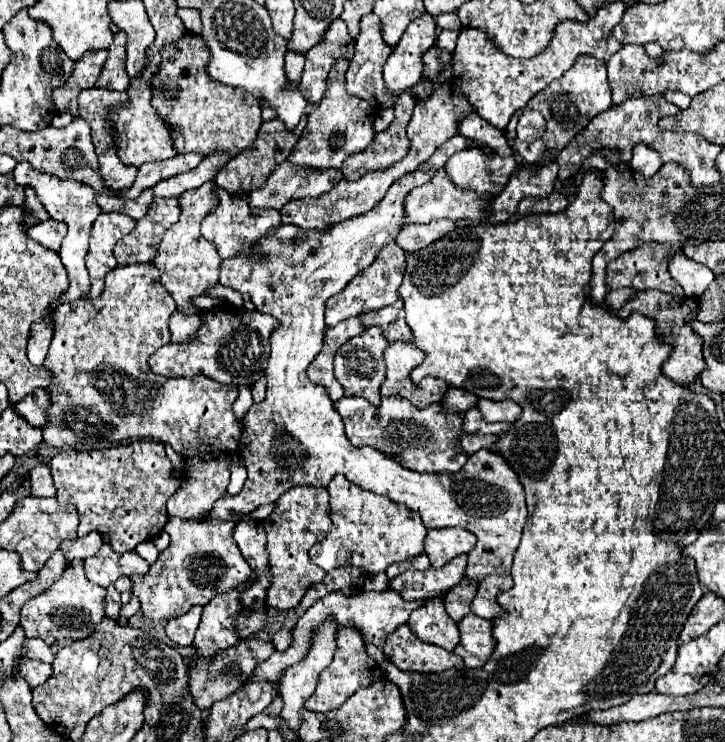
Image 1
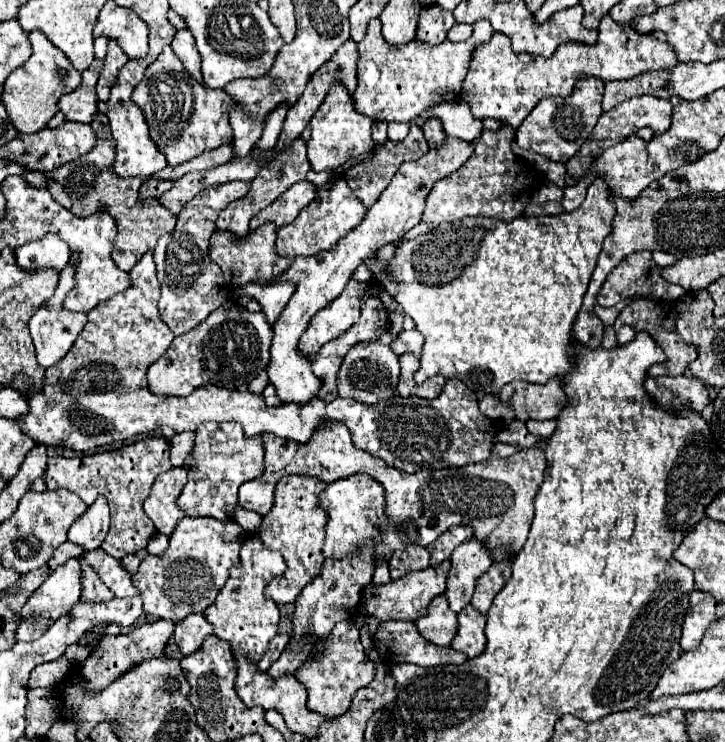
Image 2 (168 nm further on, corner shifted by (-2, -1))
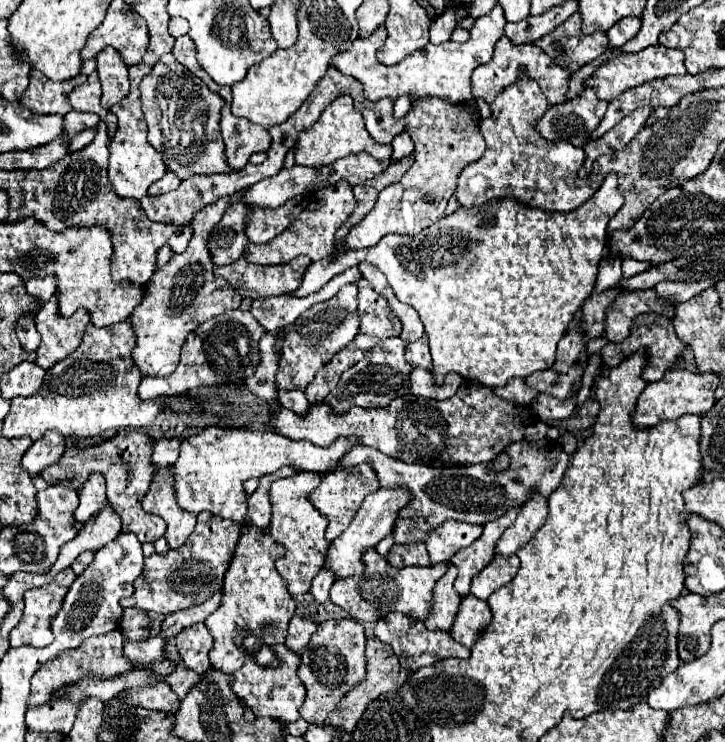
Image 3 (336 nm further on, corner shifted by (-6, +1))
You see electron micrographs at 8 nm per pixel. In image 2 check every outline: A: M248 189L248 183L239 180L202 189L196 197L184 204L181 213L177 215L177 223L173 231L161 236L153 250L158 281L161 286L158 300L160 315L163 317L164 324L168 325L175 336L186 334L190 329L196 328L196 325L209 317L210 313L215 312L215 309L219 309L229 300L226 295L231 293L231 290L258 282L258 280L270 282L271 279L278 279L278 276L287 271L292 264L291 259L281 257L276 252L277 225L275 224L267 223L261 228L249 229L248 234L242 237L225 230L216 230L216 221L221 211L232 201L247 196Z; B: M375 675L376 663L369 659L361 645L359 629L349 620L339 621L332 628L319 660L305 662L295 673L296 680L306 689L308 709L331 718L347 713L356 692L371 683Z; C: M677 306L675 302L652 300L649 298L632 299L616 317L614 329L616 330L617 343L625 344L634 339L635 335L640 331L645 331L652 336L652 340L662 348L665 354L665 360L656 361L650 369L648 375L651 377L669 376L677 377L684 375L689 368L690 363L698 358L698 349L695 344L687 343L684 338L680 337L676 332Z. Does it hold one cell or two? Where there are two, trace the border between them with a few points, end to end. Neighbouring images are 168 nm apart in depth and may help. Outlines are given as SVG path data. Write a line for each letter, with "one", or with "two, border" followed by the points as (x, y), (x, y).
A: two, border (216, 231), (209, 237), (208, 255), (219, 266), (223, 279), (230, 290)
B: one
C: one

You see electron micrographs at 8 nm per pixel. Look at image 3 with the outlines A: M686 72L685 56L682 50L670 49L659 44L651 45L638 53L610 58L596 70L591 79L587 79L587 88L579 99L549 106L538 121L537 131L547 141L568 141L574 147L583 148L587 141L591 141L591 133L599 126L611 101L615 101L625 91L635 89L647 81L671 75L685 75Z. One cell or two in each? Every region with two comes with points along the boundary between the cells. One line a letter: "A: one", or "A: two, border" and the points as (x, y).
A: two, border (587, 87), (590, 86), (600, 99), (606, 100), (609, 103)

